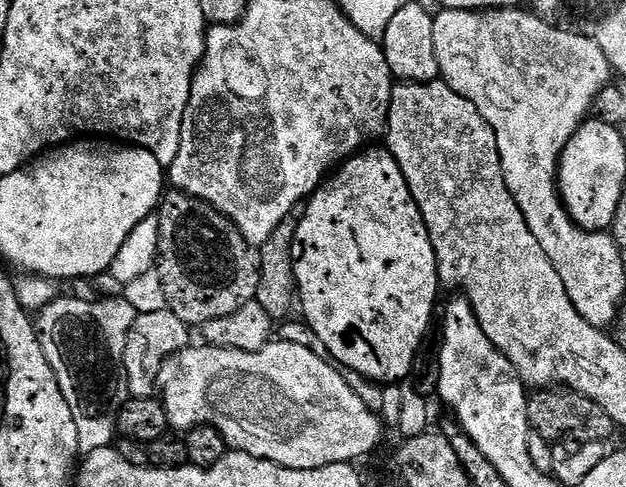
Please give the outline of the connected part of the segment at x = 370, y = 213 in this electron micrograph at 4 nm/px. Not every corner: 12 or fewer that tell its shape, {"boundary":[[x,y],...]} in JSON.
{"boundary":[[386,147],[311,194],[293,243],[327,357],[410,378],[441,294]]}

